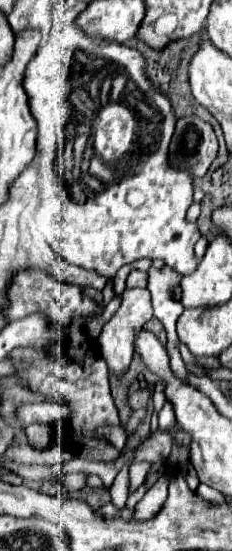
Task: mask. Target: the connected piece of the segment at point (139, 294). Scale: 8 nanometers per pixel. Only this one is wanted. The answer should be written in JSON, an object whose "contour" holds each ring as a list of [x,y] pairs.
{"contour":[[[126,289],[122,293],[122,305],[120,309],[114,313],[114,317],[104,325],[100,337],[98,337],[98,349],[102,353],[102,357],[108,363],[108,371],[114,377],[122,377],[130,363],[132,363],[132,341],[134,341],[134,331],[140,331],[144,327],[146,321],[152,319],[152,307],[150,307],[150,291],[148,289]]]}

